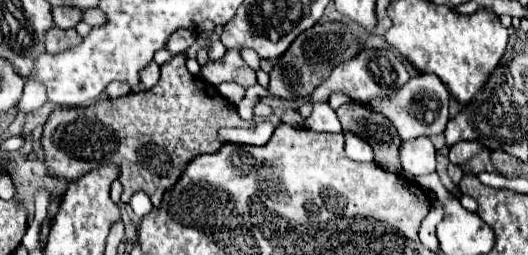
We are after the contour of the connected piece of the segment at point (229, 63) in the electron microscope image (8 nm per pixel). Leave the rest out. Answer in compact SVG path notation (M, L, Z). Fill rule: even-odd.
M227 49L225 57L221 57L219 61L209 59L201 67L201 75L213 85L219 85L223 81L235 81L247 89L249 85L257 83L255 71L241 57L241 49Z

